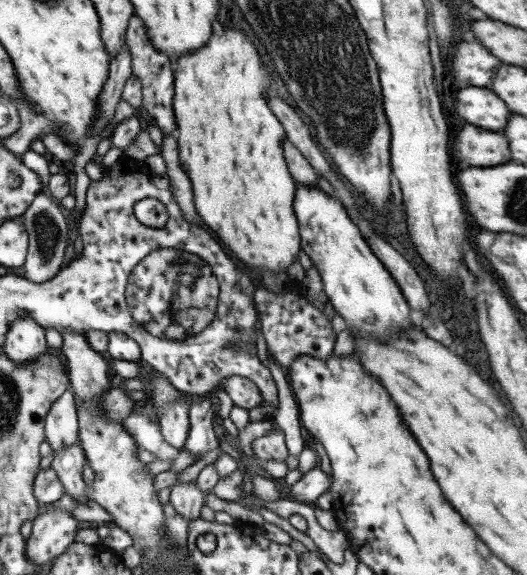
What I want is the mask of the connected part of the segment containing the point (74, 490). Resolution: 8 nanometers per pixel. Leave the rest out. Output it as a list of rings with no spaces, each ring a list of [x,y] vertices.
[[[75,443],[65,448],[52,451],[53,460],[50,468],[61,482],[64,494],[72,496],[78,504],[85,504],[86,484],[82,481],[81,472],[86,464],[83,449]]]

